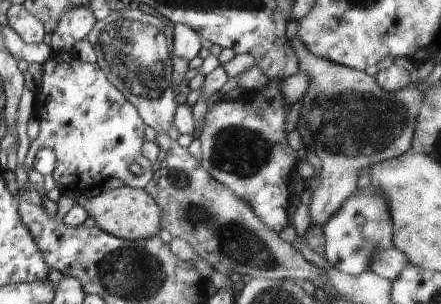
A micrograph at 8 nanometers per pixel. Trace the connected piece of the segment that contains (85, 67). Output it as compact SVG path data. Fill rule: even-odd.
M70 52L52 53L42 64L42 82L38 93L35 93L34 113L38 116L39 132L31 142L25 158L25 166L33 169L34 157L38 149L52 149L56 154L56 167L51 173L56 185L62 185L68 191L86 194L94 187L102 187L106 179L120 179L124 186L145 188L152 179L154 163L146 159L141 152L146 125L136 107L107 78L105 71L96 63L80 61L80 58ZM138 163L144 172L136 175L130 170L130 165Z

